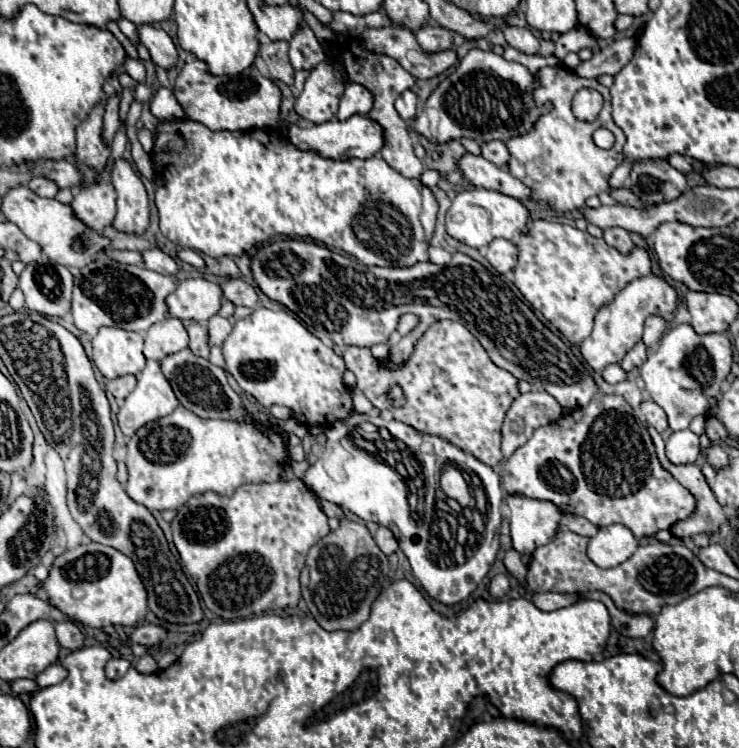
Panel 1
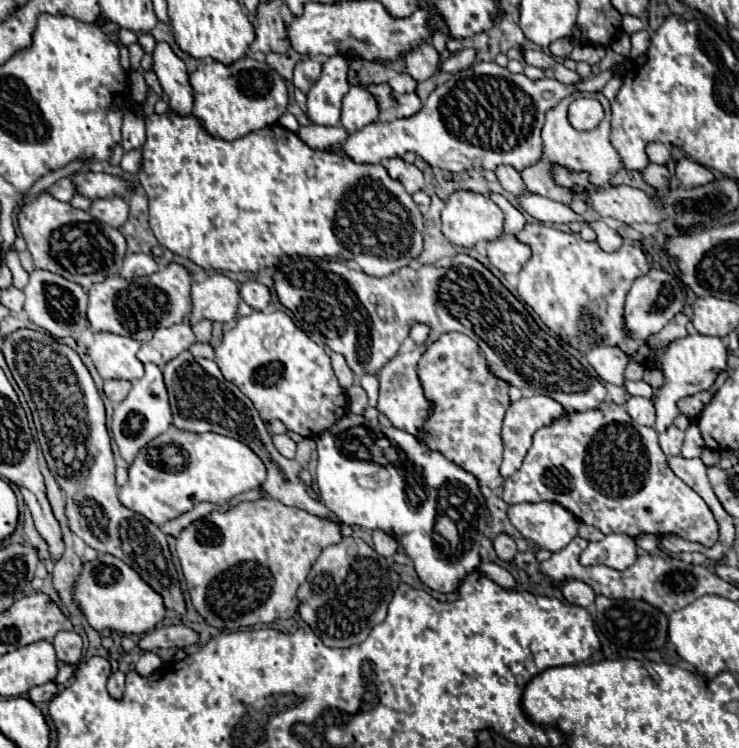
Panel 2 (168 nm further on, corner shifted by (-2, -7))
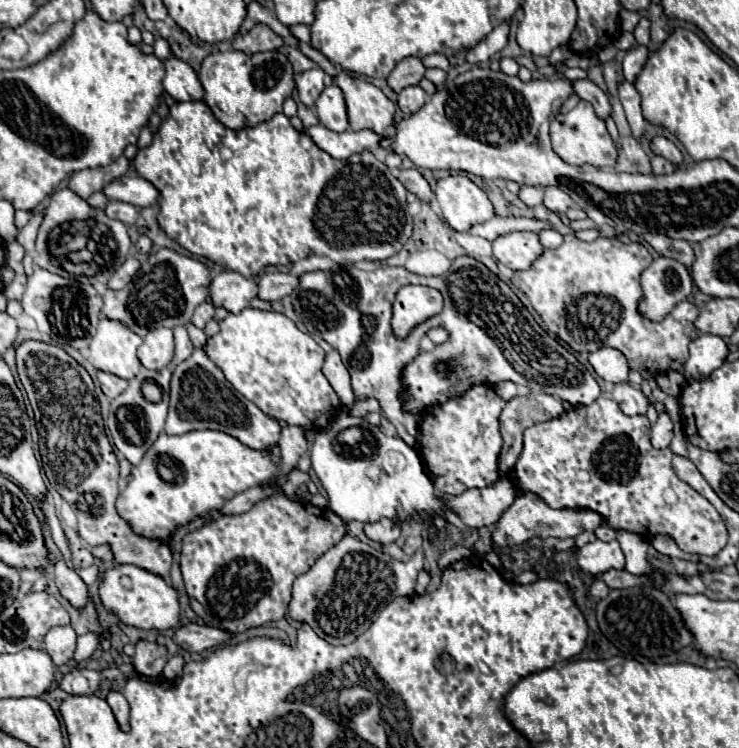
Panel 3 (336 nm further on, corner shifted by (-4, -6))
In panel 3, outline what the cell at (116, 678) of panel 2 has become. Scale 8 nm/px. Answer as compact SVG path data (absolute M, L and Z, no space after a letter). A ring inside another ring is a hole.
M110 691L108 695L106 695L106 701L108 701L108 705L112 707L112 711L114 711L114 715L116 715L116 719L118 719L118 723L120 723L120 727L124 729L124 731L128 731L128 701L126 701L126 697L120 693L120 691Z

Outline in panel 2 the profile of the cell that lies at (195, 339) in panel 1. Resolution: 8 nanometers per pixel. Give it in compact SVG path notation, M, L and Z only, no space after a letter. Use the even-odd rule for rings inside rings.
M200 320L192 326L192 332L198 342L210 342L212 338L212 320Z

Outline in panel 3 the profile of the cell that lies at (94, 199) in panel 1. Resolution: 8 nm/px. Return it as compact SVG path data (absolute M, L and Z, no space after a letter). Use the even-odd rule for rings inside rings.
M108 201L104 211L106 211L106 215L110 219L118 219L124 225L132 225L136 221L136 217L138 217L138 209L134 205L130 205L130 203L124 203L124 201Z

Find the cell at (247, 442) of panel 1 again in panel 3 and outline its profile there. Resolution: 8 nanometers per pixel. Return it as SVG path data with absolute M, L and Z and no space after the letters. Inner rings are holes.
M190 431L184 435L162 433L156 439L156 443L146 451L140 465L132 469L126 489L118 495L116 509L120 517L124 517L132 525L136 533L150 539L168 541L176 527L192 521L198 515L204 515L210 509L220 509L234 495L268 481L276 473L276 467L278 467L276 455L254 451L240 443L238 439L234 439L232 435L220 431Z

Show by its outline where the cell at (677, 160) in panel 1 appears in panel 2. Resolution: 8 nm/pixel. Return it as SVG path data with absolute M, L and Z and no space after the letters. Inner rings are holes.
M652 142L652 144L646 144L646 156L654 164L666 164L666 160L670 158L670 148L662 142Z

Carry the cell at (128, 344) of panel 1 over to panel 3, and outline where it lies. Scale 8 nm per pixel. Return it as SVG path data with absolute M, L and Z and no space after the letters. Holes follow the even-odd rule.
M102 319L90 345L90 363L122 379L132 379L140 371L142 363L136 357L136 349L142 339L118 321Z

